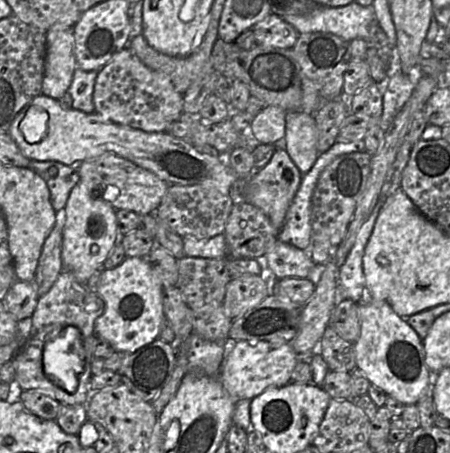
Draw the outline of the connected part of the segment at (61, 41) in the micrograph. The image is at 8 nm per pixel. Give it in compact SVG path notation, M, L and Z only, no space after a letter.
M54 25L46 33L42 95L58 100L69 89L77 69L73 27Z

